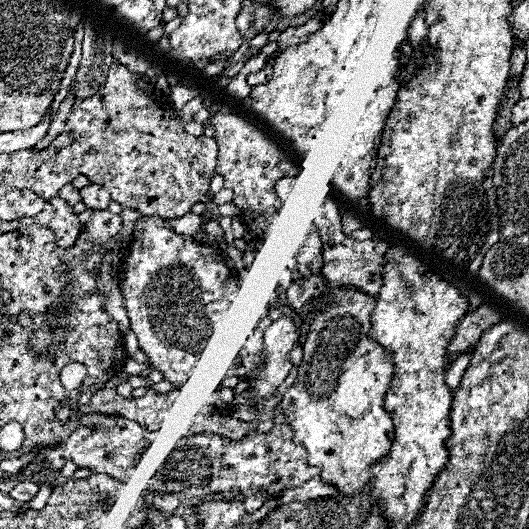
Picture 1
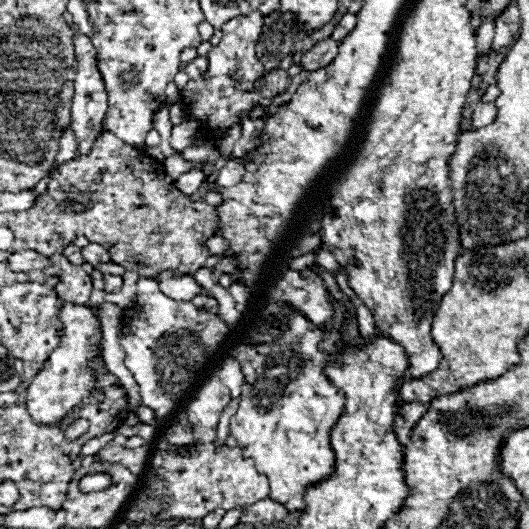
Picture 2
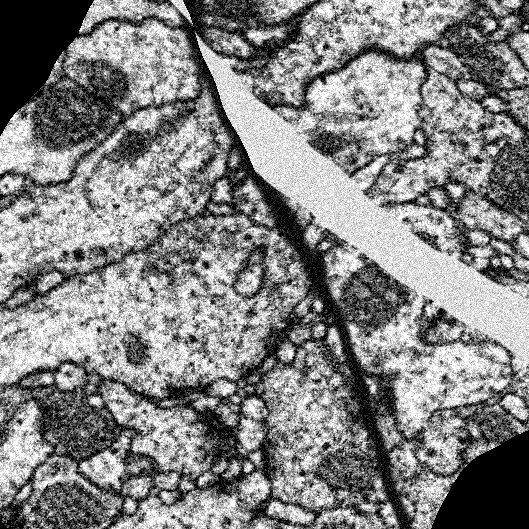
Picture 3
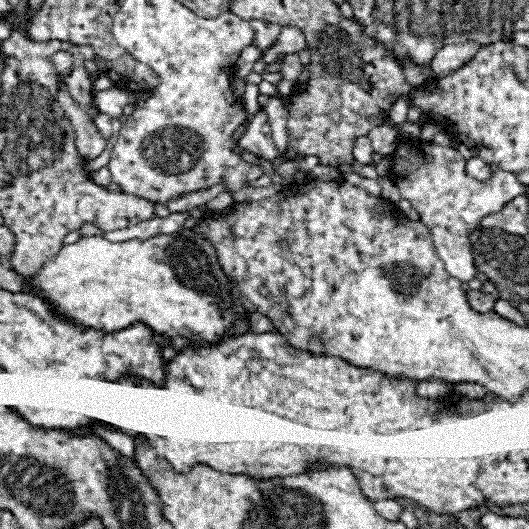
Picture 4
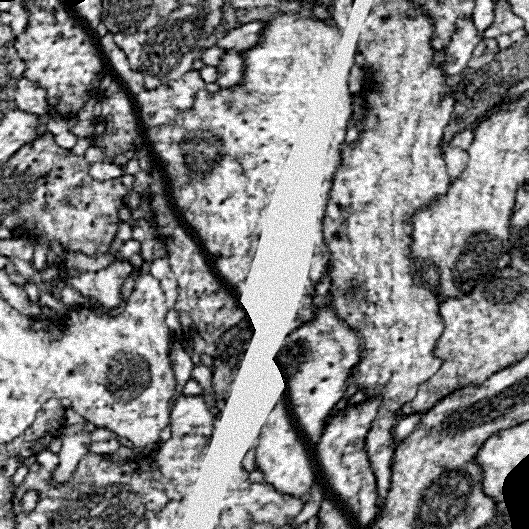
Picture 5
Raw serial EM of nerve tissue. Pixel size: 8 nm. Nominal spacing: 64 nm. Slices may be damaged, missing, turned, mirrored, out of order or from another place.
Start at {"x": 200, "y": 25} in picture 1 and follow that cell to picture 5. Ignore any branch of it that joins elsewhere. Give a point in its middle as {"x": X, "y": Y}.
{"x": 133, "y": 44}

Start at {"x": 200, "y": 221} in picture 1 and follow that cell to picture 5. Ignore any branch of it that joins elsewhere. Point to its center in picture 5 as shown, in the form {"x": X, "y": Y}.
{"x": 107, "y": 287}

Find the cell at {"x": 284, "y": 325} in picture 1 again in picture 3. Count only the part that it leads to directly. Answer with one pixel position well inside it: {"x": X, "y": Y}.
{"x": 468, "y": 142}

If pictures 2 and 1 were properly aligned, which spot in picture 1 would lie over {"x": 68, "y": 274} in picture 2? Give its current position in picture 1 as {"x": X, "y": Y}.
{"x": 59, "y": 214}

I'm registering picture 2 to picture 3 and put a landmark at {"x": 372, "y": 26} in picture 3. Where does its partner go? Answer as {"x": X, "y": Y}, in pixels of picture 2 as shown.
{"x": 343, "y": 485}

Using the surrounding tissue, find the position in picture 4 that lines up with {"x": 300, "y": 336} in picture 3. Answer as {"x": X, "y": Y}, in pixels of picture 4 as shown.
{"x": 286, "y": 171}

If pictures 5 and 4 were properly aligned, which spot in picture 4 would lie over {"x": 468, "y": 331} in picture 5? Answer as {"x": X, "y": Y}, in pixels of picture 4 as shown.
{"x": 220, "y": 499}

